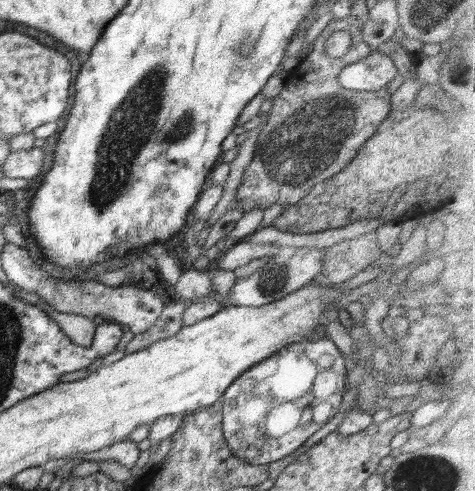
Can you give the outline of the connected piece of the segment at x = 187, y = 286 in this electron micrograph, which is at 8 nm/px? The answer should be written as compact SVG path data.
M189 262L183 264L179 281L175 283L175 292L183 299L200 302L201 299L209 298L212 289L212 272L197 270Z

